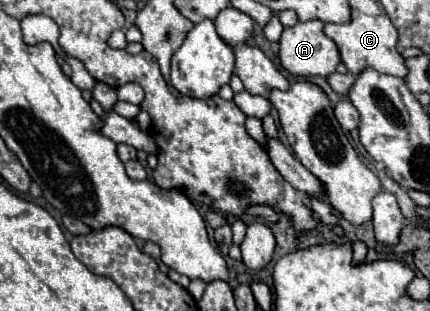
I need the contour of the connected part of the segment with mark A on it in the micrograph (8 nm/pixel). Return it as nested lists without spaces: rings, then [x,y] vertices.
[[[297,21],[293,27],[285,27],[279,39],[279,61],[285,71],[297,77],[311,77],[311,75],[321,75],[327,77],[335,71],[339,65],[339,51],[335,43],[325,37],[323,33],[323,23],[321,21]]]

